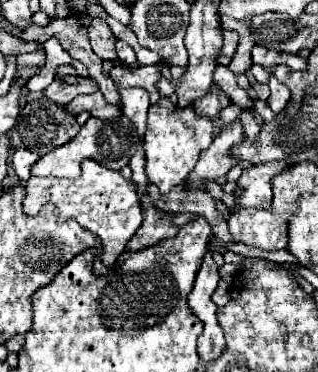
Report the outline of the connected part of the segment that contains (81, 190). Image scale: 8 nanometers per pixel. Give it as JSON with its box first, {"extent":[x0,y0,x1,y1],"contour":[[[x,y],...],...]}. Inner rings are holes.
{"extent":[23,159,143,267],"contour":[[[93,159],[81,163],[81,175],[77,179],[41,179],[31,177],[25,187],[27,195],[23,209],[29,215],[37,215],[45,203],[53,203],[61,211],[61,219],[75,217],[81,227],[93,231],[103,241],[103,265],[113,267],[117,257],[125,251],[129,239],[143,223],[143,211],[137,197],[137,185],[131,179],[121,177],[119,171],[107,169]]]}

